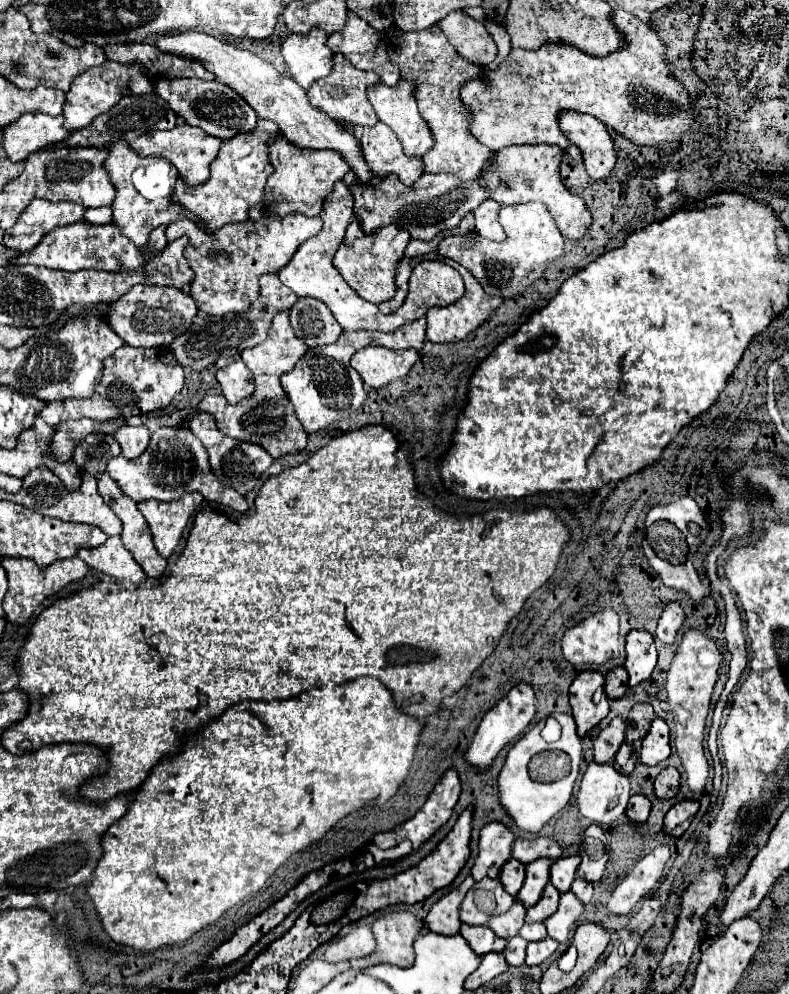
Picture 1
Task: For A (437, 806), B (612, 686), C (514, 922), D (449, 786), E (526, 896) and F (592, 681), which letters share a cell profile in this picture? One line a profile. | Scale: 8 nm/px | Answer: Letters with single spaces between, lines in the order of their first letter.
A D
B
C
E
F

